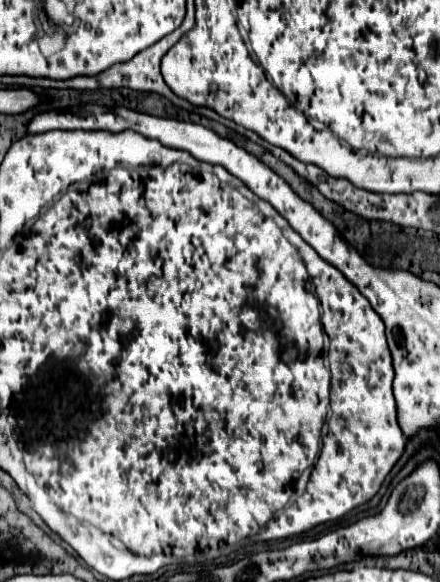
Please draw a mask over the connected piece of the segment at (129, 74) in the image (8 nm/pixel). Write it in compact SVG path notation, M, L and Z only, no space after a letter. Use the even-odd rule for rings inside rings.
M179 27L175 33L163 37L159 43L143 49L143 53L135 55L135 59L131 59L127 63L117 63L115 67L109 67L107 71L103 71L103 75L95 75L95 77L73 77L73 79L67 79L65 83L63 81L49 81L47 83L49 87L41 87L41 89L99 89L99 87L113 89L113 87L127 87L127 89L135 89L135 91L155 91L155 93L167 97L173 105L183 107L187 111L193 111L193 105L191 103L187 103L187 101L183 101L183 99L179 99L177 95L171 93L171 89L165 85L165 81L161 77L161 71L159 71L159 63L161 63L163 55L171 49L171 39L181 39L183 35L185 35L185 29ZM61 85L65 85L65 87L61 87Z

